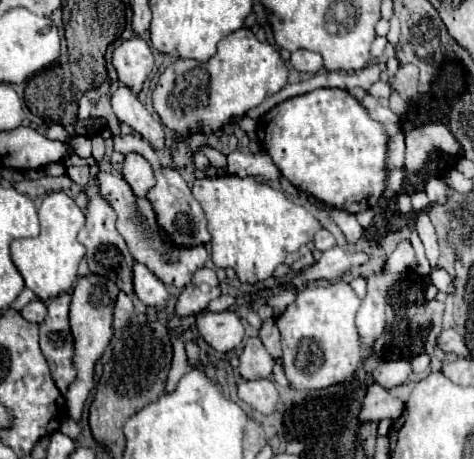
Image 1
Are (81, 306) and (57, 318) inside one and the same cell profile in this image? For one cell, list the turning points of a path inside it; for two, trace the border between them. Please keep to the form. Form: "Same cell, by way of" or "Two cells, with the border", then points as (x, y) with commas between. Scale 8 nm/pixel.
Two cells, with the border (64, 395), (76, 378), (76, 369), (74, 369), (74, 364), (72, 363), (74, 338), (72, 337), (69, 324), (70, 293)

